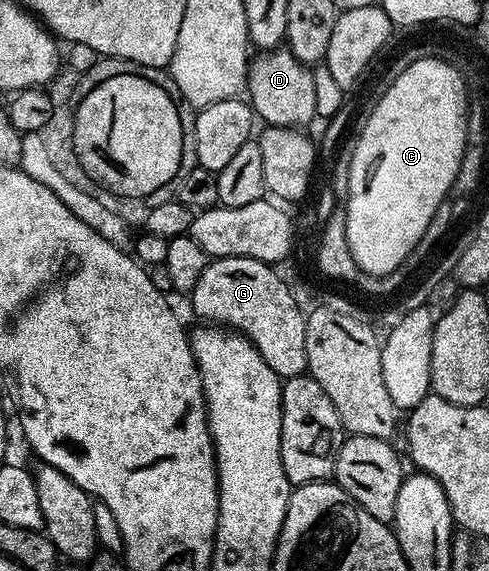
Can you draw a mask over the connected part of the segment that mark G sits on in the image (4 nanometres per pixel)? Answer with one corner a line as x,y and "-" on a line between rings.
215,258
208,261
205,272
201,272
201,280
191,289
189,301
195,314
207,324
219,328
230,328
244,334
261,352
265,364
273,368
280,379
300,377
307,370
306,360
306,317
305,310
298,306
291,295
292,287
286,286
277,278
274,265
253,260
252,258

